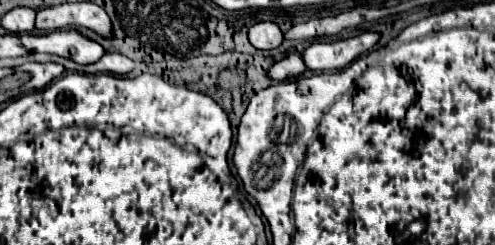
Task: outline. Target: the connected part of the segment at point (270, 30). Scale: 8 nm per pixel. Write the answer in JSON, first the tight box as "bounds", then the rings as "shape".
{"bounds":[248,22,284,50],"shape":[[[258,22],[248,30],[248,40],[258,50],[274,50],[284,42],[284,34],[274,22]]]}

